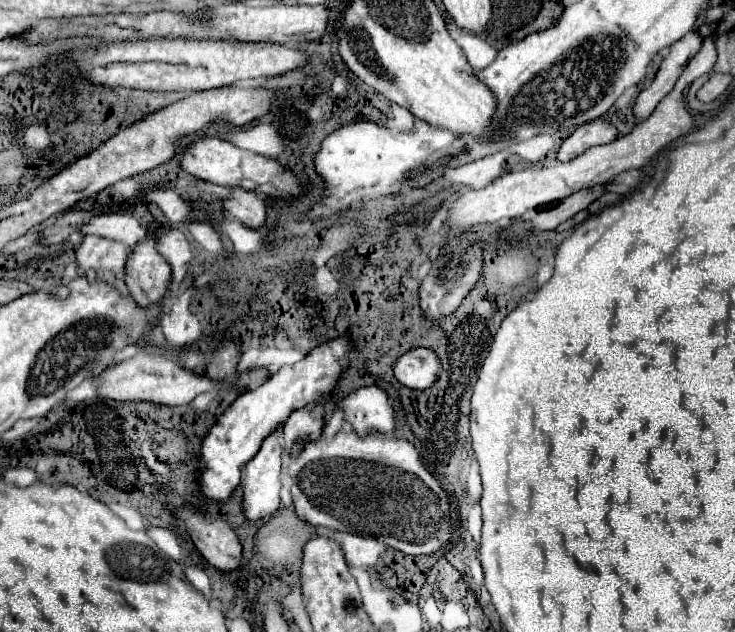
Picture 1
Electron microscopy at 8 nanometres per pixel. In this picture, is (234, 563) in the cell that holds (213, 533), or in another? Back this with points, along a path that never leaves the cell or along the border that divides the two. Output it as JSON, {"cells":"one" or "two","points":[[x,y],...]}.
{"cells":"one","points":[[214,554]]}

